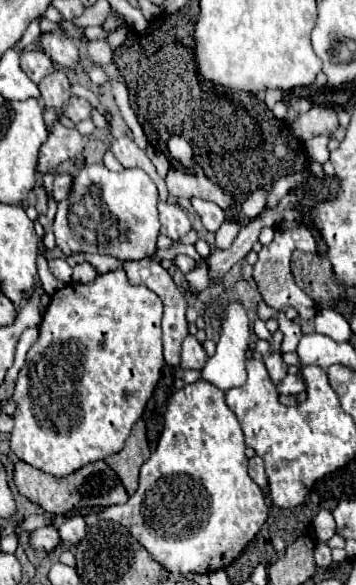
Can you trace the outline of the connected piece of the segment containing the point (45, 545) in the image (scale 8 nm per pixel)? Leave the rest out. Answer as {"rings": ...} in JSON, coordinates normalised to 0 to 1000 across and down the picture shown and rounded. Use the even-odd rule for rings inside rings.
{"rings":[[[115,901],[81,911],[81,932],[98,942],[149,942],[166,928],[166,911],[154,901]]]}

